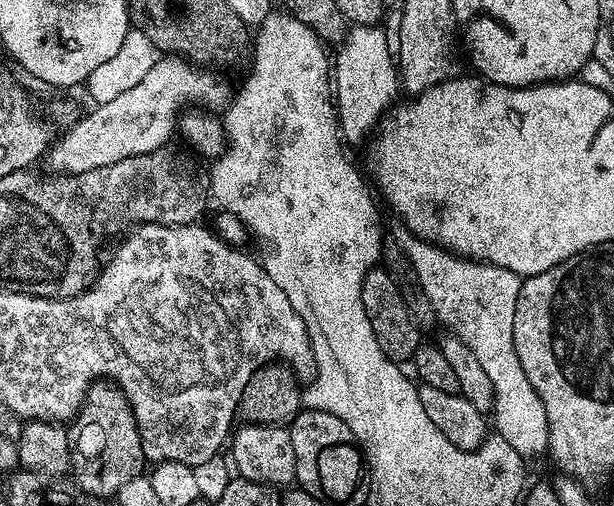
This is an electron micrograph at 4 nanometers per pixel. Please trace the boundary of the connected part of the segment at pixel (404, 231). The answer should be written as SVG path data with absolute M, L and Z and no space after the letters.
M394 225L393 238L399 249L405 253L417 282L421 285L420 293L431 302L437 313L438 323L450 335L458 337L467 344L479 360L480 367L487 372L488 379L494 388L494 404L491 411L491 422L495 425L496 433L513 444L515 452L526 460L543 455L549 448L549 425L547 424L547 408L543 400L539 400L539 392L531 388L531 380L527 380L527 372L523 372L523 364L519 364L519 352L515 352L515 304L519 304L519 288L522 275L511 272L507 268L488 266L485 262L475 262L468 258L459 258L449 253L442 246L435 246L431 242L424 242L414 234L410 234L406 226Z

